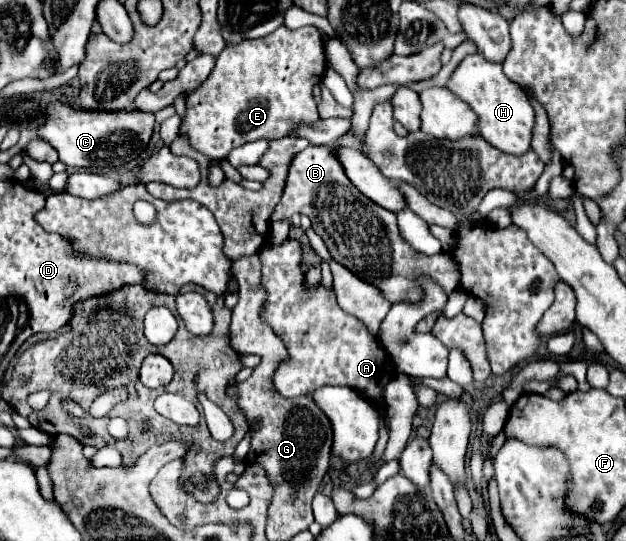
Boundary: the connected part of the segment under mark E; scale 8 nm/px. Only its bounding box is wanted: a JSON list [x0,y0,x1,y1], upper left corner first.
[178,27,324,161]

